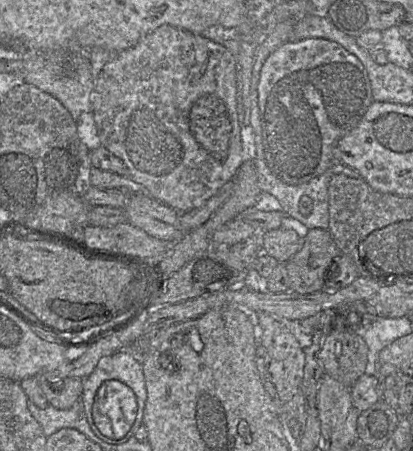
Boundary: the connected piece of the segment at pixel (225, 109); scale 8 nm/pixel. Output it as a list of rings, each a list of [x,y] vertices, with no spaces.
[[[162,25],[135,46],[112,55],[92,92],[92,113],[101,145],[124,162],[129,177],[143,185],[149,196],[184,213],[215,195],[243,163],[237,92],[236,60],[225,46],[203,35]]]

